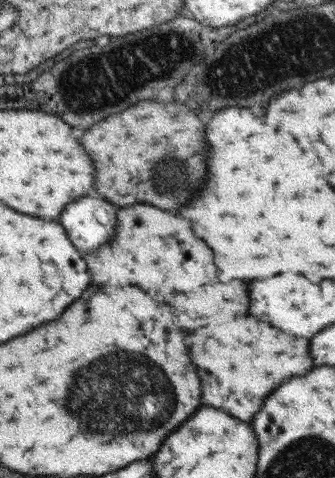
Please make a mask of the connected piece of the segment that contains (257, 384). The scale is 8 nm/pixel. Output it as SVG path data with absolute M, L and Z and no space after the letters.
M249 315L231 319L221 325L211 323L207 327L197 329L197 335L193 331L187 343L193 349L193 363L197 365L197 373L201 379L203 405L213 405L215 409L221 409L240 421L251 422L252 418L262 409L261 405L268 399L268 395L275 391L285 379L303 375L315 367L311 349L309 349L309 341L310 339L281 333L271 323L261 323Z

